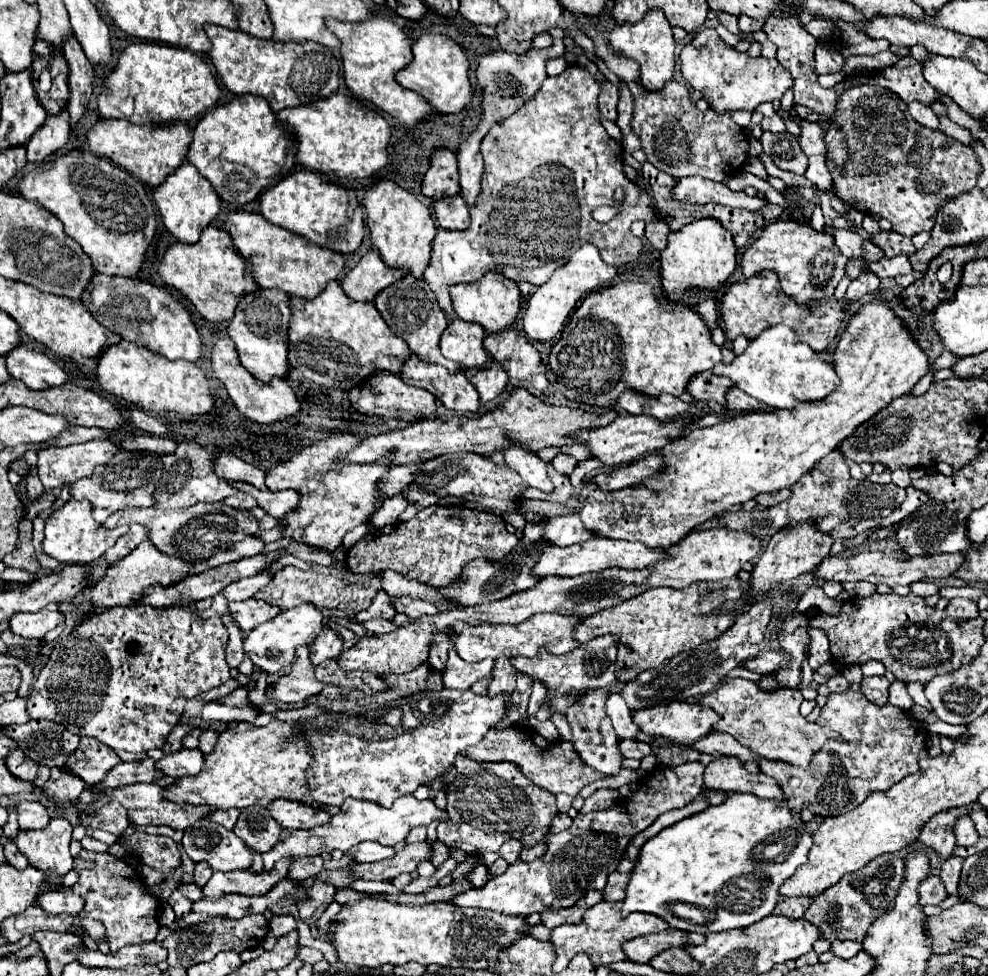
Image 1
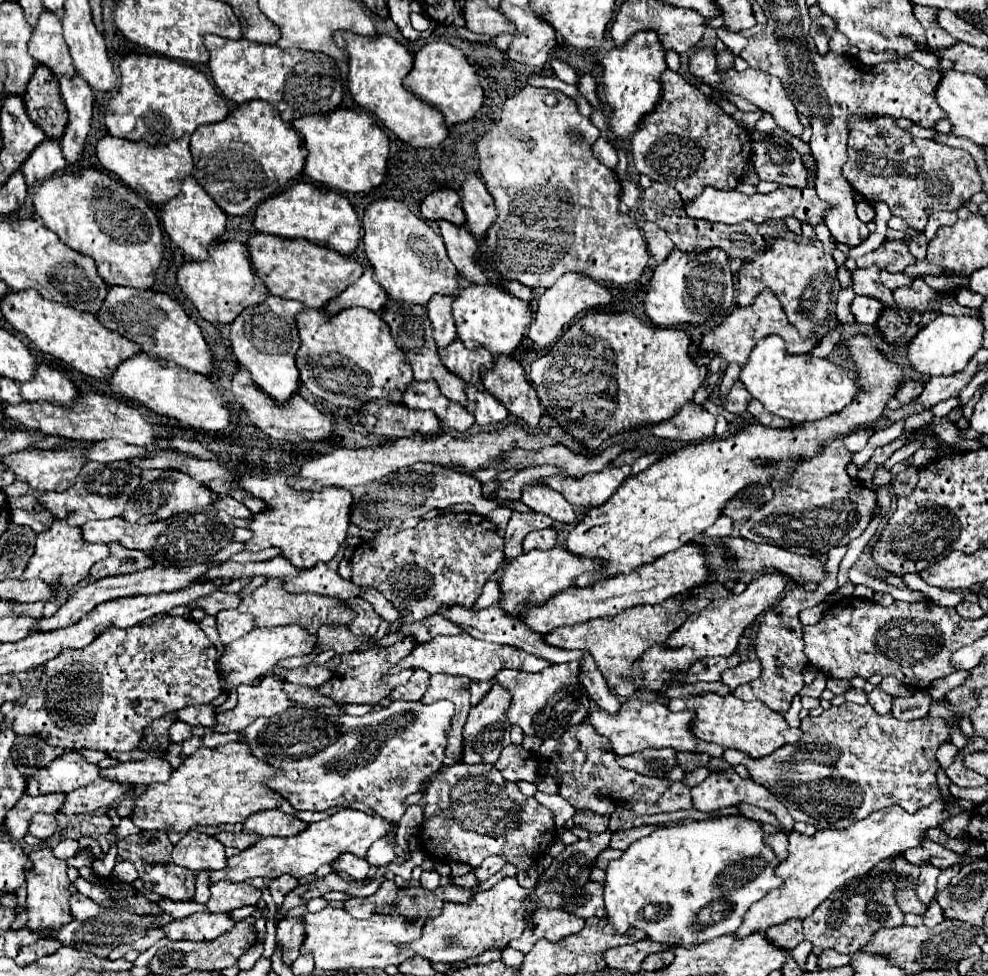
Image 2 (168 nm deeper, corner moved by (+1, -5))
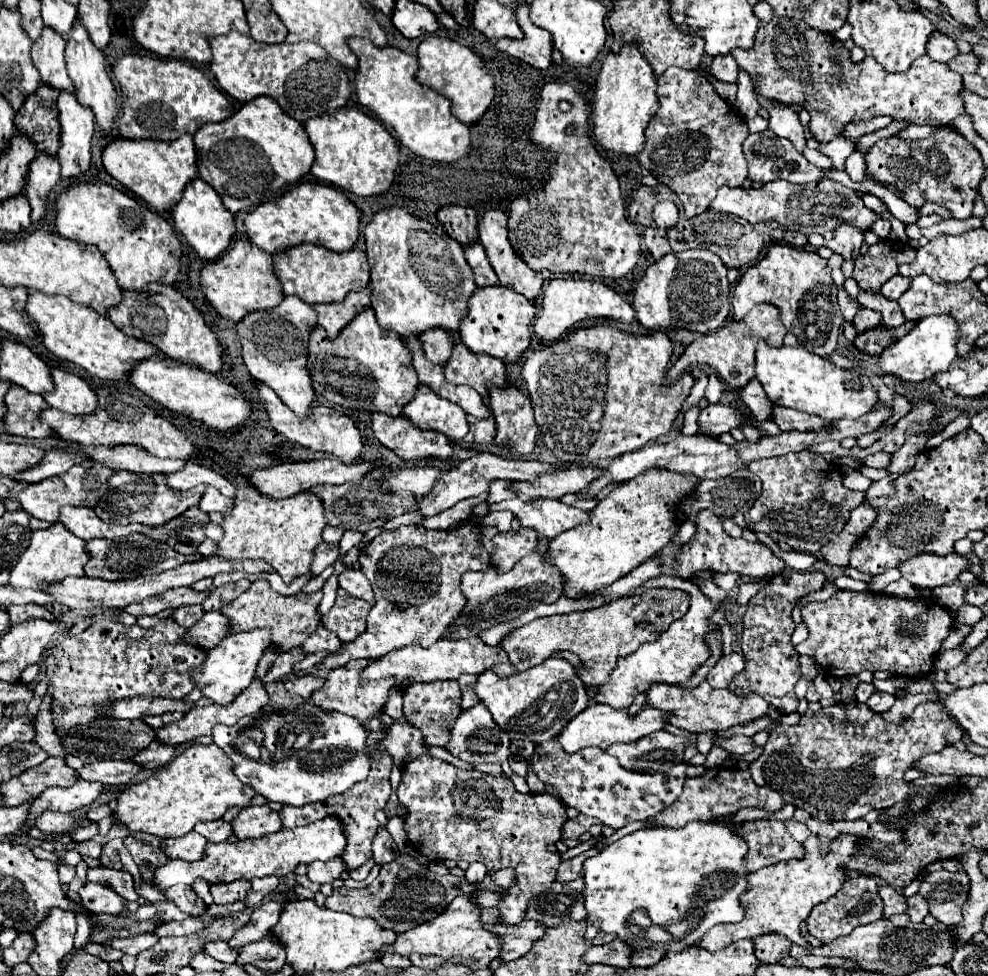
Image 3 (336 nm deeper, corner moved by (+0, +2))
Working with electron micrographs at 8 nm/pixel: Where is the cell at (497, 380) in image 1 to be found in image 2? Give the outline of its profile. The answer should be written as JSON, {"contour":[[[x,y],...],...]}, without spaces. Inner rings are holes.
{"contour":[[[467,386],[467,398],[469,398],[467,410],[475,416],[475,424],[479,426],[499,424],[507,418],[505,406],[501,406],[501,402],[497,402],[497,398],[493,398],[491,394],[479,392],[475,386]]]}

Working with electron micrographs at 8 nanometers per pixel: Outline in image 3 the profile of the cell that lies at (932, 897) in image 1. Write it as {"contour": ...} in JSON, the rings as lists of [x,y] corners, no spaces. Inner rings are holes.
{"contour":[[[880,885],[880,897],[884,899],[884,917],[908,911],[908,899],[902,893],[898,893],[894,887]]]}

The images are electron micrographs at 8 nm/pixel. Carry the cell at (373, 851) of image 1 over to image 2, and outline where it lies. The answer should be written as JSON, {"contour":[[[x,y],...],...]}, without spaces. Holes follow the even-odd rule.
{"contour":[[[341,854],[339,858],[335,858],[335,862],[331,864],[333,872],[347,872],[351,878],[355,880],[365,880],[367,872],[369,872],[369,862],[365,858],[357,858],[353,854]]]}

